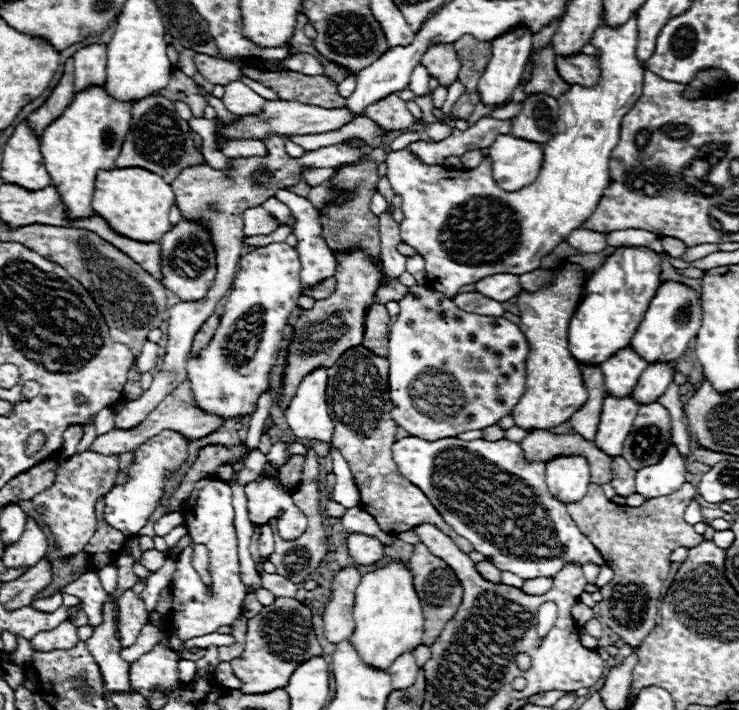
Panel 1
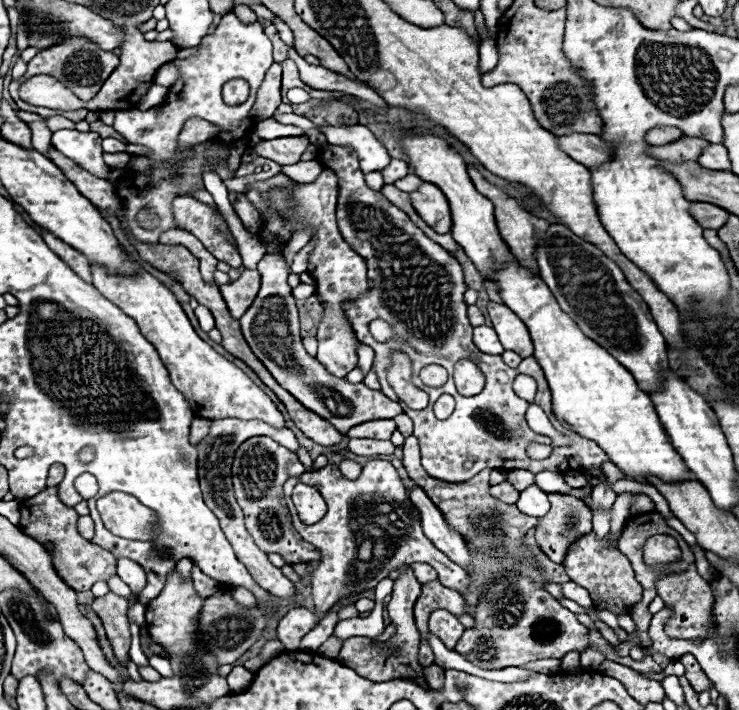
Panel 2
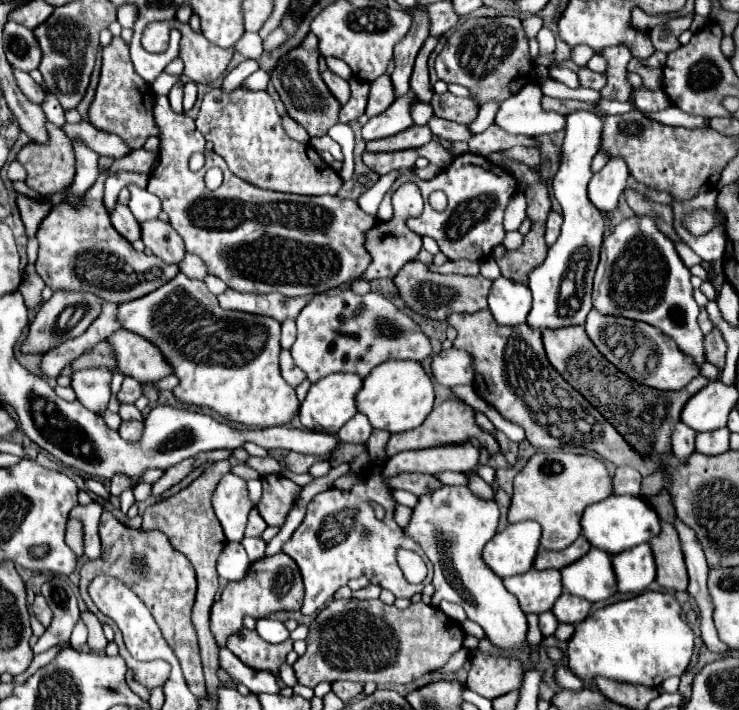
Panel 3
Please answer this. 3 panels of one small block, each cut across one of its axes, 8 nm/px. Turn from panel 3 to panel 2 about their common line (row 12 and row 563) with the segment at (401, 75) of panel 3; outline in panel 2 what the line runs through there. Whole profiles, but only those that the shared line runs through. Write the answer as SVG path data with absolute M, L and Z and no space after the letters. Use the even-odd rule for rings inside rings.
M416 562L416 564L412 564L410 566L412 568L412 572L414 572L414 576L416 576L416 580L420 582L420 584L424 584L424 582L432 582L432 580L436 580L436 570L432 570L432 566L428 566L428 564L424 564L424 562Z

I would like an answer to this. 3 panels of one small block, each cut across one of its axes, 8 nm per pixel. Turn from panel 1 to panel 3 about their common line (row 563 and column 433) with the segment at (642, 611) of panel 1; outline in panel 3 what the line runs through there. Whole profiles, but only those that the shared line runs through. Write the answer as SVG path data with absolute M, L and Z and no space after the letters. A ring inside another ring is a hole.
M332 600L314 622L306 638L308 650L292 666L302 686L314 688L320 682L376 682L412 684L416 678L444 666L462 648L462 626L448 618L440 608L424 602L410 604L406 610L386 606L380 600Z

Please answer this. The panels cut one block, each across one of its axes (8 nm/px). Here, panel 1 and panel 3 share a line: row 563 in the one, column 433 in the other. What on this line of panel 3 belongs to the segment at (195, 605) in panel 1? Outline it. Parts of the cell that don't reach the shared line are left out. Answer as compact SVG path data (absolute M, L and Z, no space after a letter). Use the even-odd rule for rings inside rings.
M462 154L462 156L456 156L452 160L452 164L446 166L440 174L436 174L432 180L420 180L420 178L412 178L412 176L402 176L402 178L398 178L394 182L392 190L382 200L380 210L378 210L378 218L380 220L390 220L392 218L390 196L398 190L400 184L404 184L408 180L416 182L418 188L422 190L424 212L420 216L416 216L416 218L408 218L406 224L408 224L408 228L412 232L416 232L420 236L434 238L438 242L438 246L440 246L440 252L448 260L482 260L482 258L492 254L494 246L502 244L504 234L506 234L506 230L502 226L504 208L506 208L508 200L518 190L518 182L514 180L514 176L510 176L508 170L504 170L504 168L500 168L496 164L488 164L480 156ZM434 190L442 190L448 196L448 208L444 212L436 212L428 204L428 196Z

